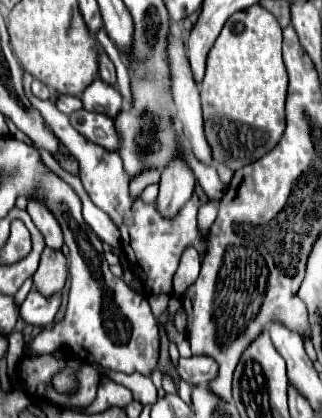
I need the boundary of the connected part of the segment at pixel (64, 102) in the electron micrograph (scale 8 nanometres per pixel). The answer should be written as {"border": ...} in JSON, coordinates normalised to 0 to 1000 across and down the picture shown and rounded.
{"border":[[[180,230],[174,258],[180,258],[186,268],[199,268],[199,273],[211,273],[211,278],[217,278],[224,268],[248,263],[255,254],[248,254],[248,234],[236,234],[236,230]]]}

